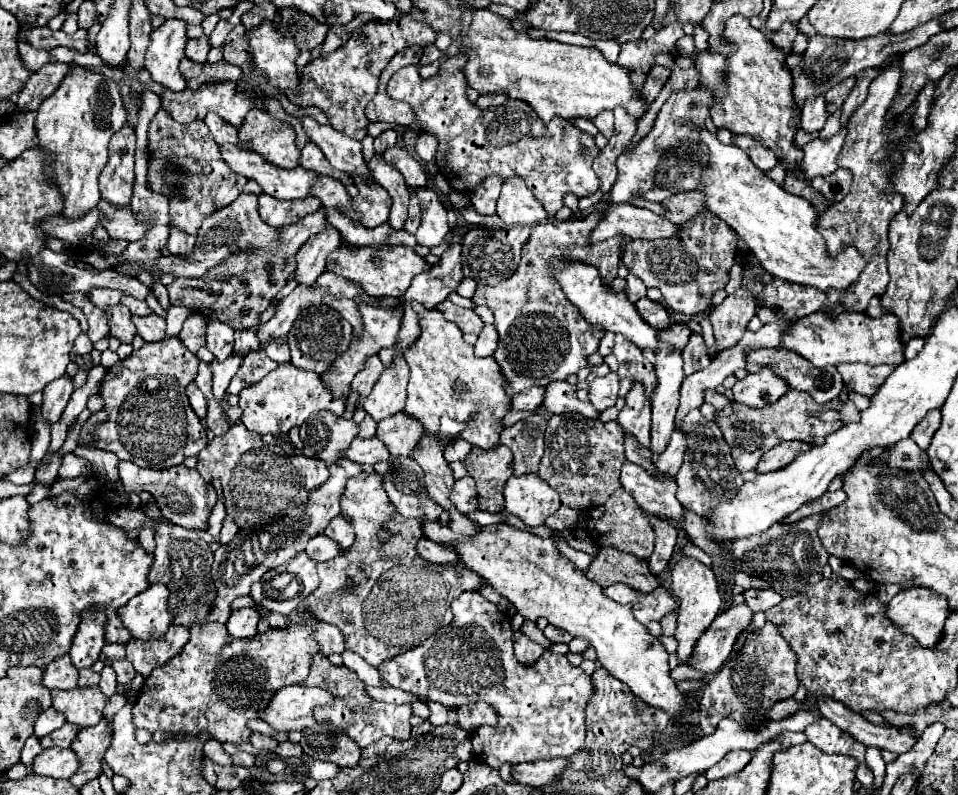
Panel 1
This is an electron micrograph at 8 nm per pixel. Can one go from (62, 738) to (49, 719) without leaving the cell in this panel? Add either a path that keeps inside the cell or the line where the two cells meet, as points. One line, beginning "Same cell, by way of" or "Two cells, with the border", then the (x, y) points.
Two cells, with the border (40, 739), (44, 738), (44, 736), (49, 736), (50, 734), (53, 734), (56, 730), (59, 730), (62, 726), (65, 726), (67, 723)

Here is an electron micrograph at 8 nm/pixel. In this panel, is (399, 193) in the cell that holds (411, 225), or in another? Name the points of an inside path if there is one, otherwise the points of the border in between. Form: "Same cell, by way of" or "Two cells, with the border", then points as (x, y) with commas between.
Two cells, with the border (403, 229), (408, 215), (408, 204), (412, 192)

